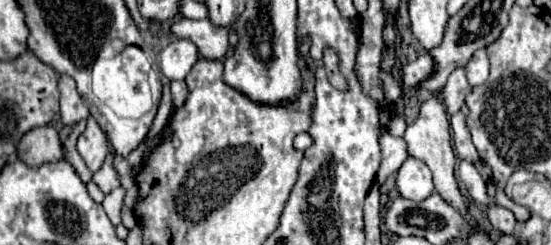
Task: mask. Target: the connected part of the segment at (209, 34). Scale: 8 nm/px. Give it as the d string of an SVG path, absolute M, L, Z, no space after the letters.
M180 19L172 25L172 33L180 39L190 39L192 43L196 43L198 51L206 59L224 59L230 49L228 29L214 25L210 19Z

